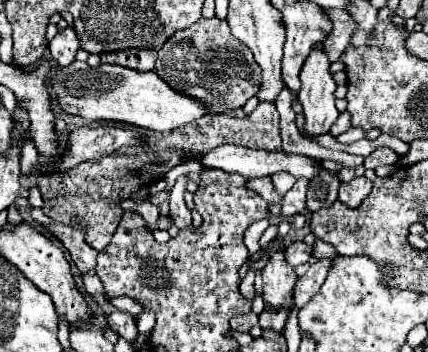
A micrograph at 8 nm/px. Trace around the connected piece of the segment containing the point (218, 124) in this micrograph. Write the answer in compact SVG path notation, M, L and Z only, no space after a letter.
M262 102L250 116L246 116L242 108L222 114L222 116L202 116L198 120L184 124L182 128L176 128L176 132L164 132L158 136L162 138L146 142L148 148L126 146L106 158L82 162L74 170L40 176L38 188L44 200L44 206L42 206L44 214L56 222L74 224L82 228L84 240L94 250L100 252L112 240L120 224L120 216L124 212L120 208L120 202L130 198L142 186L150 186L152 182L164 178L166 172L172 170L174 166L186 164L190 160L200 162L202 156L206 156L206 152L222 144L234 144L234 146L246 146L246 148L258 148L258 150L270 150L270 152L280 150L276 106L262 104Z

